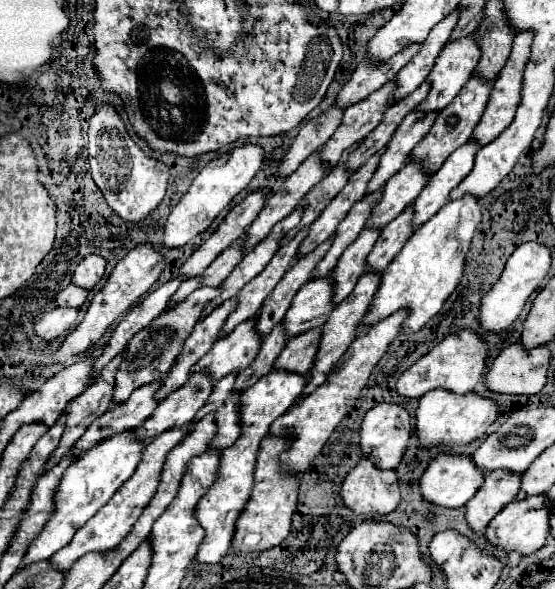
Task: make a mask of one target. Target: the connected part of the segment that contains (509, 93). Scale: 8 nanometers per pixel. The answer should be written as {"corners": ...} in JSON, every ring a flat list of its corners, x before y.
{"corners":[[520,31,516,33,514,37,514,45,512,45,512,53,506,61,506,65,502,67,502,71,498,73,498,79,496,79,496,85,494,85,494,91,488,99,488,107,480,119,480,123,476,125,472,137,478,139,482,145,490,143,492,139,498,137,498,133,502,133,514,119,516,115,516,109,518,109,518,101,520,101,520,91,522,91,522,75,524,75,524,67,526,67,526,59,530,59,530,47,532,47,532,41,534,41,534,31]]}

